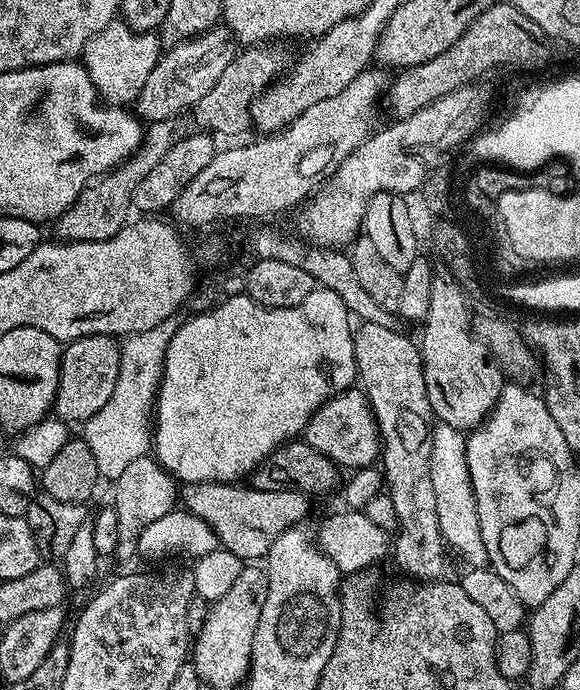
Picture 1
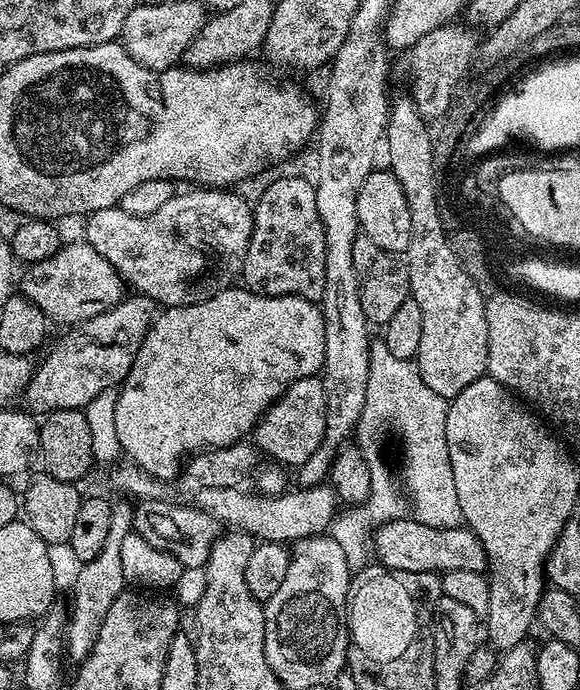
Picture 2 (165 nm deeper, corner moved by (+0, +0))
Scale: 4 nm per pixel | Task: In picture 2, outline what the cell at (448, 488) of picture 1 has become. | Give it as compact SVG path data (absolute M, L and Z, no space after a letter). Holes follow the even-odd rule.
M383 339L369 343L370 374L366 382L366 406L358 429L358 447L370 466L370 494L362 506L348 506L332 519L330 535L346 554L349 566L370 560L370 537L374 529L393 519L396 508L396 488L392 476L380 457L384 431L393 428L404 443L404 484L413 500L411 515L418 522L435 528L459 528L464 524L462 506L458 506L458 489L454 486L454 470L450 466L450 450L446 450L446 414L448 400L434 394L411 360L394 358L386 350Z

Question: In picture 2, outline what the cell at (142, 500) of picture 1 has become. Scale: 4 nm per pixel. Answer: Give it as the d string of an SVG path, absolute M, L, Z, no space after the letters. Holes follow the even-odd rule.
M117 499L110 514L110 534L106 538L106 546L89 564L80 564L80 573L72 584L72 604L68 614L68 626L64 629L64 647L69 661L83 662L90 654L94 642L98 638L98 630L102 630L102 622L106 622L106 613L110 606L114 606L114 598L118 598L126 591L126 581L122 574L120 561L120 547L122 538L126 538L133 531L133 505L127 499Z

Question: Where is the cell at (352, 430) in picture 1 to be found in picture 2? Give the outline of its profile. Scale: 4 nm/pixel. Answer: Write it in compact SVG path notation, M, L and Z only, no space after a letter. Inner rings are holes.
M319 375L295 380L275 402L265 410L254 429L254 443L265 457L273 456L280 466L299 466L318 450L326 430L326 398L324 381Z

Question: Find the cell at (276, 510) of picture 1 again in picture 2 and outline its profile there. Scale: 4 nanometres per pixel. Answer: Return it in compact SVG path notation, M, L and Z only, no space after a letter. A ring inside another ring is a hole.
M168 498L139 501L132 510L132 527L135 535L146 538L150 546L178 558L184 568L203 568L213 542L222 532L220 521L197 508L195 503L171 504Z

